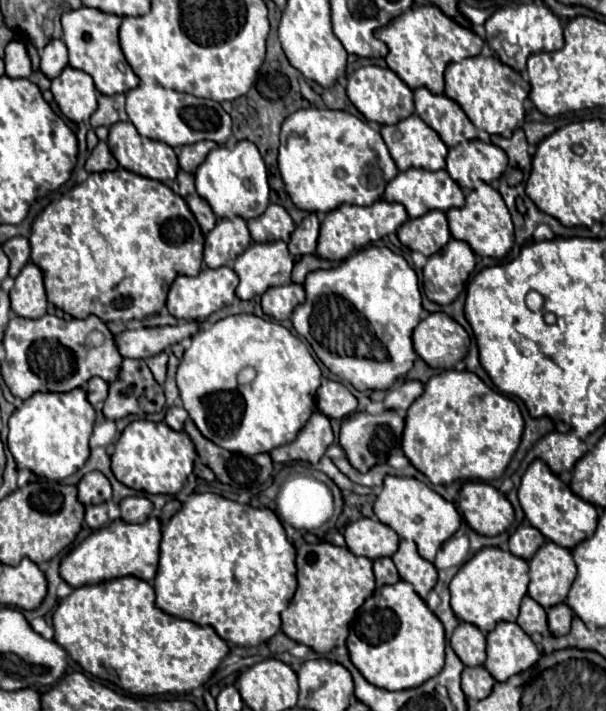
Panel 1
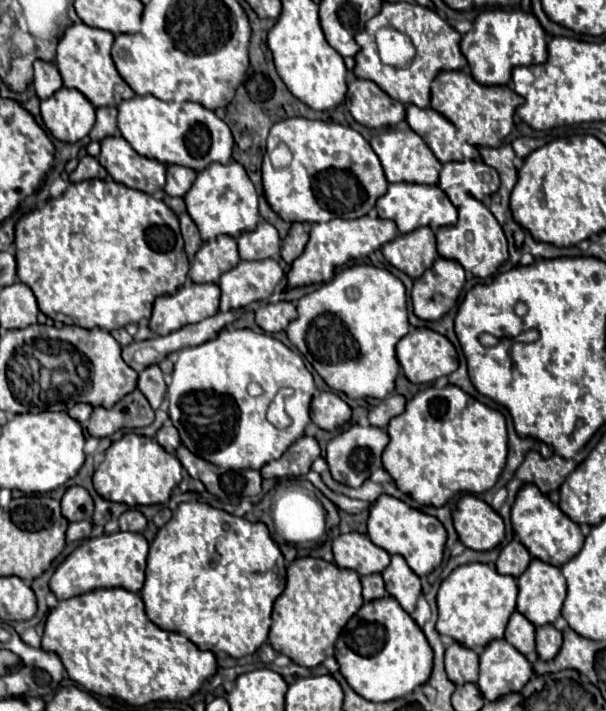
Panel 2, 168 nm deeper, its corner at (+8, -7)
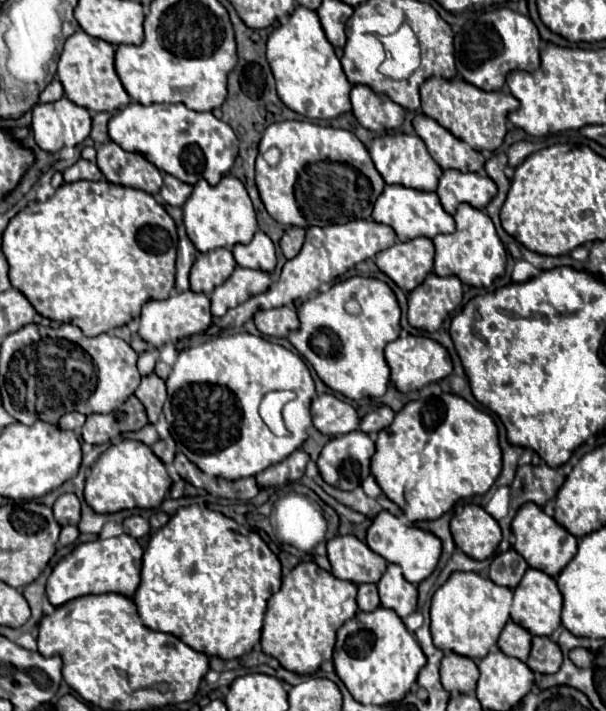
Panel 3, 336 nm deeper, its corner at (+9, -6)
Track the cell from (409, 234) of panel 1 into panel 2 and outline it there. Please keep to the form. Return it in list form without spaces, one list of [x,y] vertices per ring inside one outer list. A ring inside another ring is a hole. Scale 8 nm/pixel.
[[[422,226],[408,234],[398,234],[382,246],[382,252],[392,266],[410,278],[420,278],[436,260],[436,238],[428,226]]]

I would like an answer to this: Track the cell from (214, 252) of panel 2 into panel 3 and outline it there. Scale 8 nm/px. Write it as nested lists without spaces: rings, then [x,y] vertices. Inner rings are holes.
[[[213,249],[209,253],[199,253],[191,269],[191,291],[209,295],[217,285],[227,281],[235,265],[237,263],[229,249]]]

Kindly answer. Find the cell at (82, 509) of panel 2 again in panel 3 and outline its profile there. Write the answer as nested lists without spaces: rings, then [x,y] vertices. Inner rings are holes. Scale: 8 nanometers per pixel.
[[[65,493],[53,503],[53,517],[61,527],[63,525],[77,525],[79,513],[81,513],[81,503],[73,493]]]

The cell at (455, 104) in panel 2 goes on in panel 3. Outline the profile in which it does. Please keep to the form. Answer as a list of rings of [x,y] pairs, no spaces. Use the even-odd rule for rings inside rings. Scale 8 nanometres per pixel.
[[[429,77],[421,85],[421,111],[475,151],[495,151],[503,143],[507,133],[507,113],[517,107],[519,101],[513,95],[505,91],[481,91],[463,79]]]

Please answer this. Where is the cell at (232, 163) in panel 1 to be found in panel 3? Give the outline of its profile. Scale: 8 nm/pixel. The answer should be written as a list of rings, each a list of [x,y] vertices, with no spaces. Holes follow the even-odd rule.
[[[223,177],[215,187],[211,187],[207,181],[199,181],[193,187],[191,197],[183,205],[183,223],[187,229],[187,237],[201,253],[217,247],[231,249],[237,243],[245,245],[257,233],[253,203],[245,191],[245,185],[235,177]]]

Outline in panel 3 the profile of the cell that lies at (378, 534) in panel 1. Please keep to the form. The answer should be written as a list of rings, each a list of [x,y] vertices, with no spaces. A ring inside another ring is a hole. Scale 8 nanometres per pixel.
[[[335,535],[331,541],[327,541],[327,557],[331,561],[331,573],[337,579],[345,579],[345,581],[351,581],[355,585],[377,583],[387,567],[387,561],[383,557],[373,553],[363,541],[359,541],[353,535]]]

